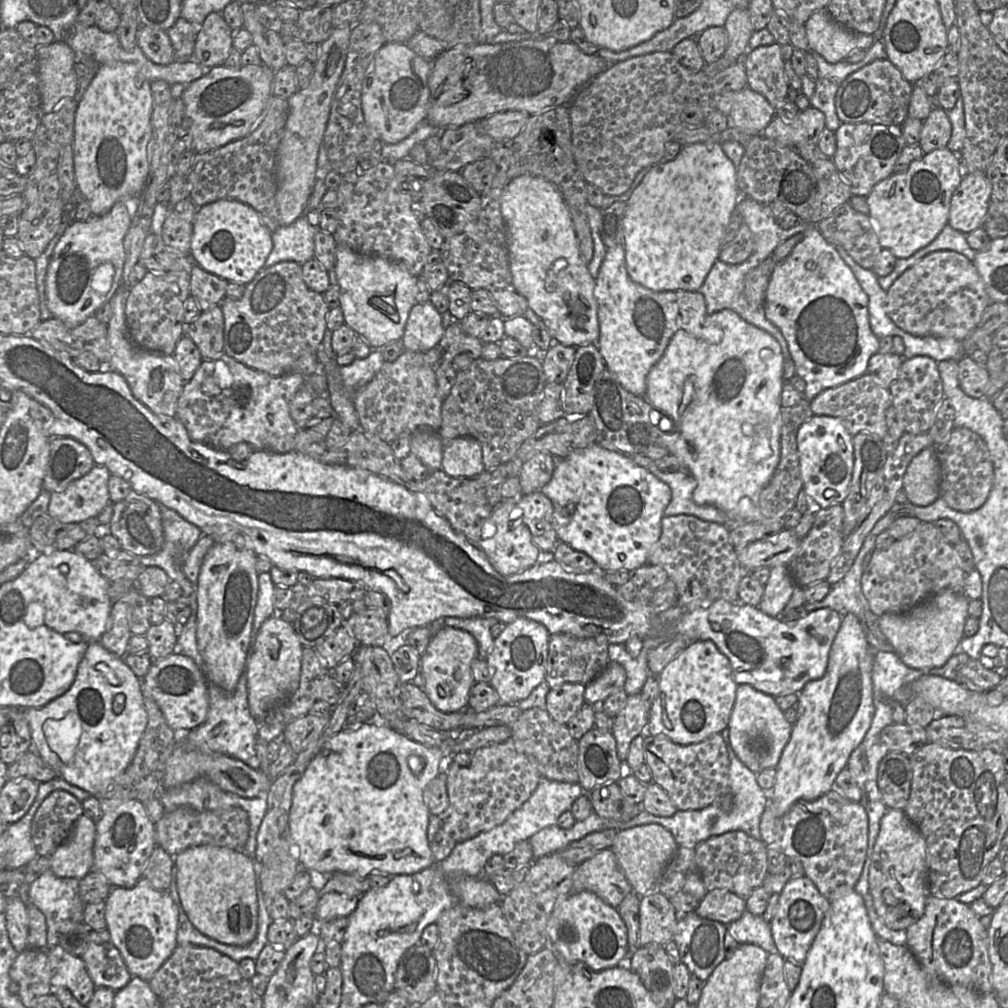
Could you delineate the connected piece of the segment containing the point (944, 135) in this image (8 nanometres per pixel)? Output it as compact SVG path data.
M933 106L928 117L923 121L919 145L924 154L936 149L946 148L952 132L947 111Z

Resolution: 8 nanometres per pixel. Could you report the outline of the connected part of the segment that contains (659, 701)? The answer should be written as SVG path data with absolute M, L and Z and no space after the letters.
M695 640L658 675L658 692L649 709L646 735L666 735L678 744L701 742L728 726L737 683L729 659L711 640Z

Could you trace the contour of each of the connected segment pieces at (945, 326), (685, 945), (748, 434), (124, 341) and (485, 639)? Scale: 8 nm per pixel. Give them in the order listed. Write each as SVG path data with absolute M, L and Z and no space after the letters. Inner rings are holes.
M939 250L924 256L892 283L887 291L886 313L912 335L962 341L975 329L991 302L972 261L956 251Z
M695 911L677 921L673 942L679 950L681 963L686 965L691 975L705 982L711 976L715 968L725 960L724 937L727 926L706 918L699 917Z
M723 309L713 314L706 315L703 322L703 328L709 326L718 326L723 331L723 337L719 344L709 343L706 339L689 333L685 330L678 330L671 337L668 346L653 366L647 376L647 385L645 398L653 407L664 416L672 420L673 426L670 430L659 431L660 444L668 452L676 456L682 463L684 470L691 473L696 481L696 487L693 491L693 501L698 505L713 505L719 510L728 514L733 511L741 499L753 498L769 483L780 460L780 411L781 411L781 391L783 384L783 364L784 358L781 347L777 340L766 331L743 320L735 311Z
M122 285L115 295L109 300L112 307L112 316L107 324L107 328L111 358L108 363L108 367L105 368L109 368L110 370L120 373L127 381L133 396L153 413L157 415L175 417L177 402L185 382L183 381L173 355L162 355L143 350L137 347L130 339L125 316L127 293L128 289Z
M445 617L442 625L460 629L470 633L478 645L478 658L486 660L488 653L491 651L494 638L490 633L490 628L498 622L494 618L484 617Z

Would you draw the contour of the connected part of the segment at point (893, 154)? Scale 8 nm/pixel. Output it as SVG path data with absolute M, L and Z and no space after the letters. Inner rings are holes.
M843 123L835 131L836 153L831 158L852 195L867 197L873 187L893 174L893 167L907 145L902 125Z

